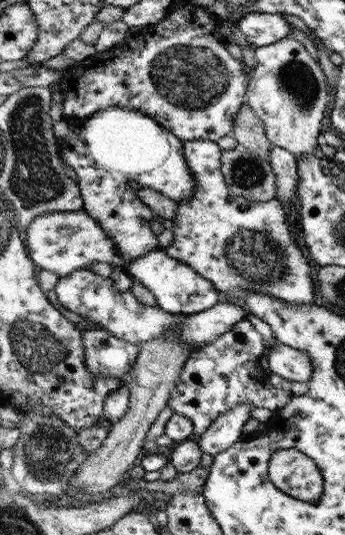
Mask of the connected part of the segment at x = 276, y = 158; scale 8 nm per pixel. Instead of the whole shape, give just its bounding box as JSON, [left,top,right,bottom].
[268,146,299,205]

